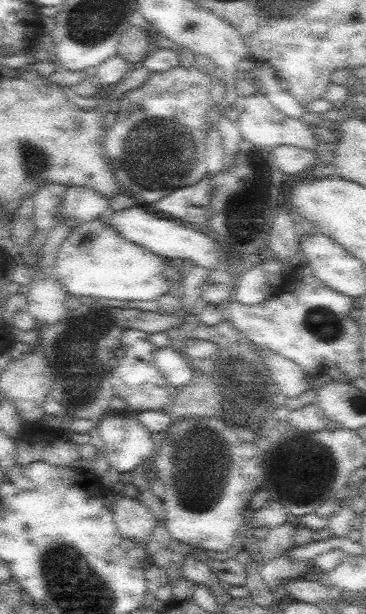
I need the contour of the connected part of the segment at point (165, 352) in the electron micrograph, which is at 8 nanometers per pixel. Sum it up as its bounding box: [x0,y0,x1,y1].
[155,346,195,388]

